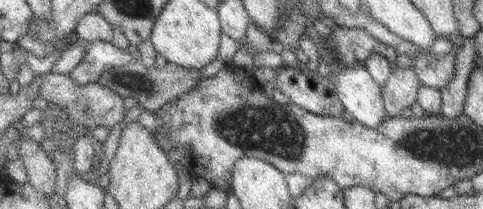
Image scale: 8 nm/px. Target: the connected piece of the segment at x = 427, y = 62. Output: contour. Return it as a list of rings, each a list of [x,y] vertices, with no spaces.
[[[454,51],[440,56],[419,56],[412,64],[418,82],[438,91],[449,84],[454,66]]]

